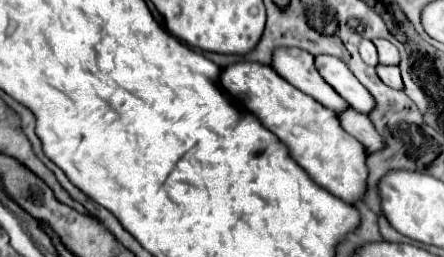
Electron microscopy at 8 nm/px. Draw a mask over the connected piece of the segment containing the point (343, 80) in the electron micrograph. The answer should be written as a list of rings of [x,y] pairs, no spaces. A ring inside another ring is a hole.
[[[317,55],[315,57],[315,67],[319,71],[319,75],[357,111],[361,113],[369,113],[375,107],[373,97],[365,91],[363,85],[359,85],[359,81],[353,77],[353,73],[349,71],[349,67],[337,59],[337,57],[329,57],[329,55]]]

